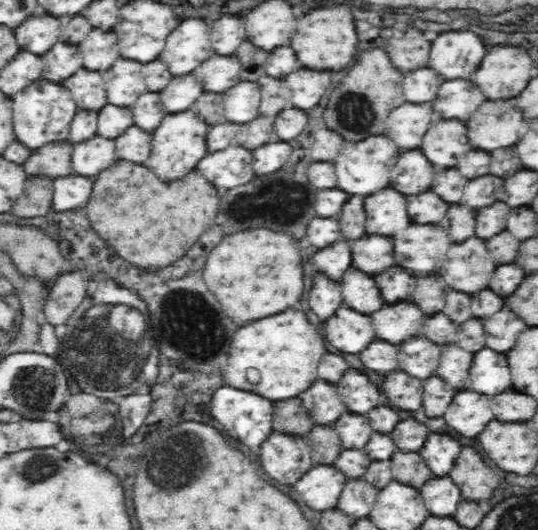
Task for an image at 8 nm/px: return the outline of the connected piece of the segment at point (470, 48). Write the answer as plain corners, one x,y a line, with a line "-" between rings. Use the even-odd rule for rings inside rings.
441,32
431,42
429,68
437,70
447,80
469,78
475,66
479,66
485,54
485,46
473,32

